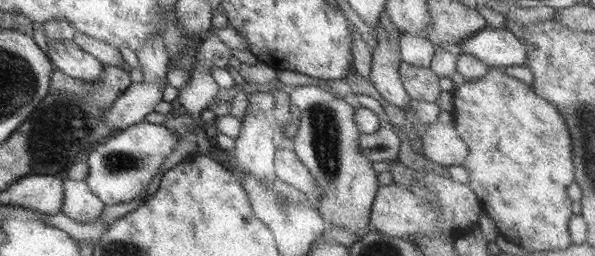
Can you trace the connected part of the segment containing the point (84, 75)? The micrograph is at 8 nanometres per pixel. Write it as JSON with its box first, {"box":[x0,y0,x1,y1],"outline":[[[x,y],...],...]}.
{"box":[49,40,104,82],"outline":[[[74,40],[49,41],[49,55],[53,63],[65,75],[83,82],[95,82],[104,74],[102,63],[83,51]]]}

